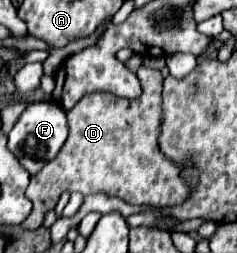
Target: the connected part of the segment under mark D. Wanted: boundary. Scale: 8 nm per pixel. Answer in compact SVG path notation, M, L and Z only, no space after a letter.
M141 67L137 71L137 77L141 81L143 93L137 99L123 99L115 97L111 93L95 93L83 97L79 103L75 103L73 109L65 111L67 113L67 125L69 125L69 137L59 151L59 155L39 171L39 175L31 177L31 183L27 187L27 197L33 203L31 215L21 223L23 229L35 231L43 225L45 213L55 209L59 197L63 191L81 191L83 195L95 195L95 193L105 193L109 197L119 197L131 205L159 205L159 207L171 207L171 205L181 205L185 203L193 189L187 185L183 179L183 167L173 163L169 157L163 155L159 149L159 129L163 123L163 99L161 99L161 89L163 89L163 77L161 71L157 69L147 69Z

